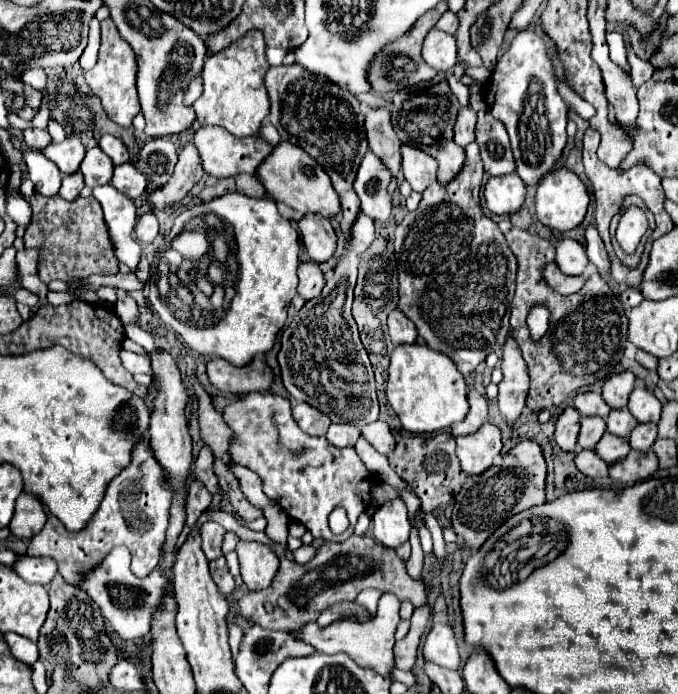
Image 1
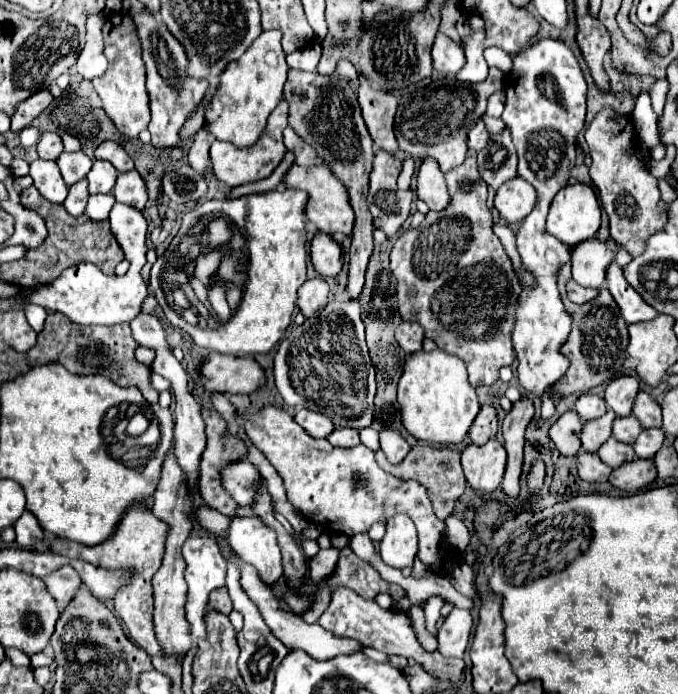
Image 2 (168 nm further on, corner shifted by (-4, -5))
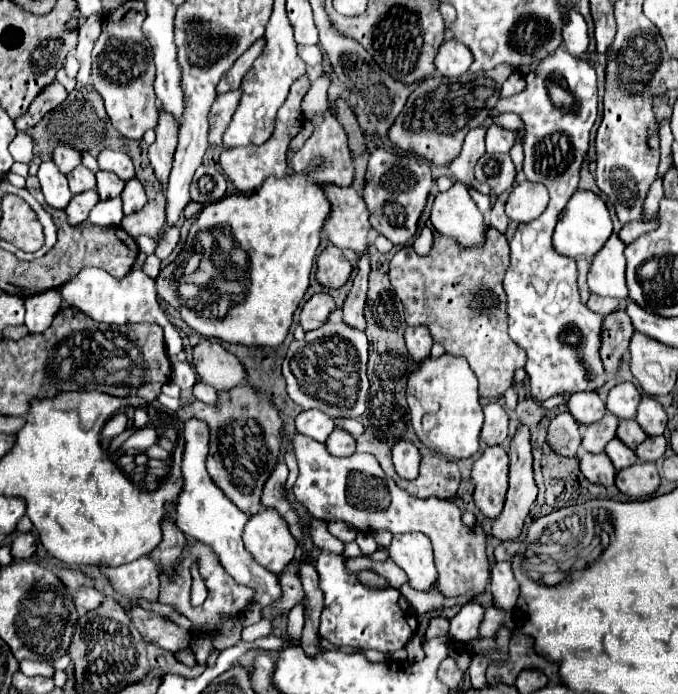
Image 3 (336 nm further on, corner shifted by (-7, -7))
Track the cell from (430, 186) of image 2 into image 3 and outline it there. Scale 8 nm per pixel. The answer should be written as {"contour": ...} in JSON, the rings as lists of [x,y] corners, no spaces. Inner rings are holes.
{"contour":[[[455,182],[451,190],[437,194],[431,212],[431,224],[441,234],[457,240],[461,246],[485,244],[487,224],[461,182]]]}

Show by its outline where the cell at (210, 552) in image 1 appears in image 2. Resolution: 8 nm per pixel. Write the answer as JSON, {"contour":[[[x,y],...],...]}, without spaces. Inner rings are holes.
{"contour":[[[210,534],[206,536],[190,536],[184,546],[182,546],[182,556],[186,560],[186,584],[188,584],[188,602],[186,602],[186,618],[192,626],[192,636],[194,640],[202,640],[206,638],[206,628],[202,622],[204,616],[204,608],[208,604],[208,594],[214,588],[220,588],[226,584],[226,560],[222,556],[222,552],[218,550],[218,542],[214,542],[214,538],[210,538]]]}

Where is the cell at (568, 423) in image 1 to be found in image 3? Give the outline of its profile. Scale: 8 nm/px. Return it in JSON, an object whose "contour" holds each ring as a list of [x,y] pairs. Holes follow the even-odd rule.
{"contour":[[[569,412],[559,414],[547,432],[547,444],[561,456],[575,456],[579,444],[581,444],[581,434],[579,434],[579,424],[573,420]]]}

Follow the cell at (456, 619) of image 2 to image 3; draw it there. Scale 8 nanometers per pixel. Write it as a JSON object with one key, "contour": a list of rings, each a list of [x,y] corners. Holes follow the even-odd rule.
{"contour":[[[469,602],[467,606],[463,606],[449,622],[449,636],[457,642],[469,642],[473,638],[479,636],[479,624],[483,620],[485,608],[477,602]]]}

